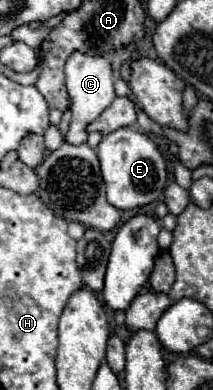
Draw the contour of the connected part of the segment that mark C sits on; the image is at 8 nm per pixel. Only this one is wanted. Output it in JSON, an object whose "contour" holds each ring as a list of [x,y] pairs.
{"contour":[[[74,51],[64,65],[64,73],[66,73],[66,87],[68,87],[68,95],[72,97],[72,121],[68,127],[68,133],[64,135],[64,141],[70,145],[82,145],[86,143],[86,125],[90,121],[94,121],[116,97],[114,93],[114,75],[112,75],[112,67],[110,61],[102,55],[102,57],[94,57],[94,55],[86,55],[86,53],[78,53]]]}

